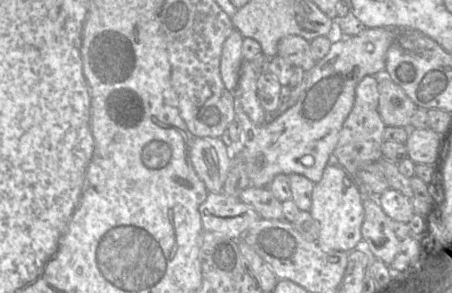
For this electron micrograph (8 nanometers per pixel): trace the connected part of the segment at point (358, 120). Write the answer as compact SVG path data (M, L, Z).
M365 76L356 86L353 108L343 123L338 143L333 151L339 160L339 165L354 179L356 171L361 165L382 159L381 146L384 142L383 132L386 125L379 115L378 104L378 78Z

